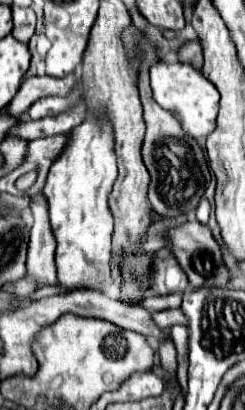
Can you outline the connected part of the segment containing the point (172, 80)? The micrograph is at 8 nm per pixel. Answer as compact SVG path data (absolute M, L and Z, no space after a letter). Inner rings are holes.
M158 61L156 65L150 67L150 85L152 85L154 101L162 109L170 111L180 121L180 125L182 125L182 129L186 131L188 137L192 137L198 143L202 143L214 131L214 127L216 127L216 115L218 115L220 93L192 65L180 63L180 61L176 61L176 63Z

